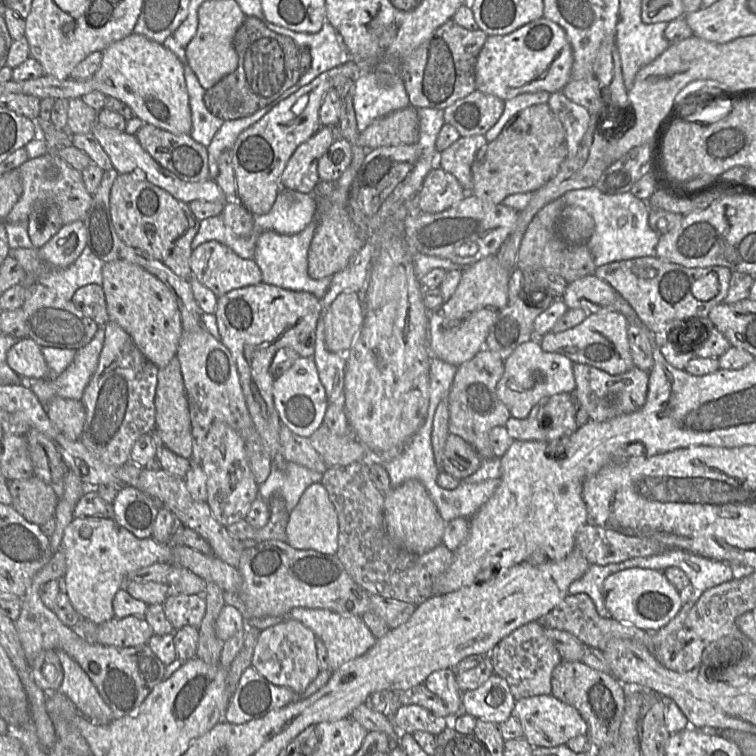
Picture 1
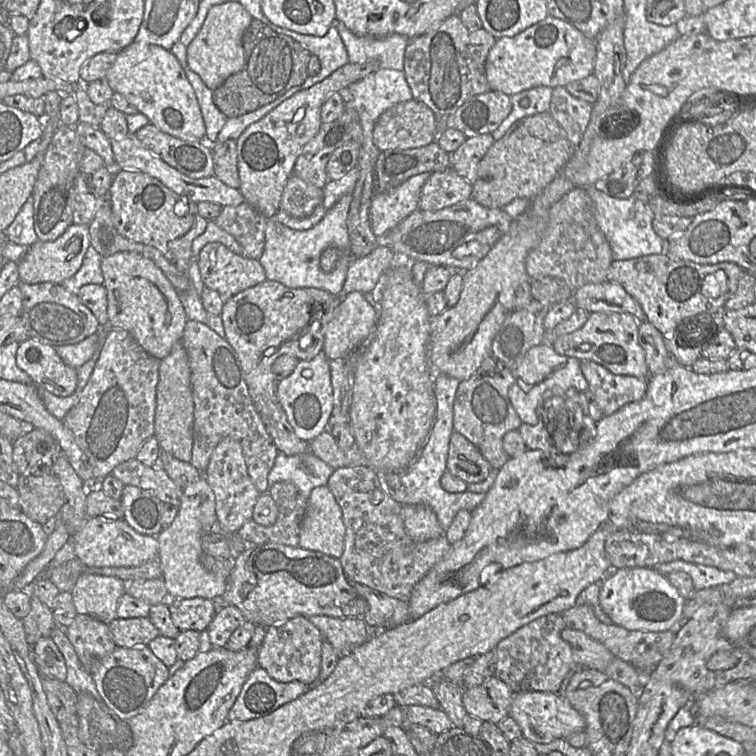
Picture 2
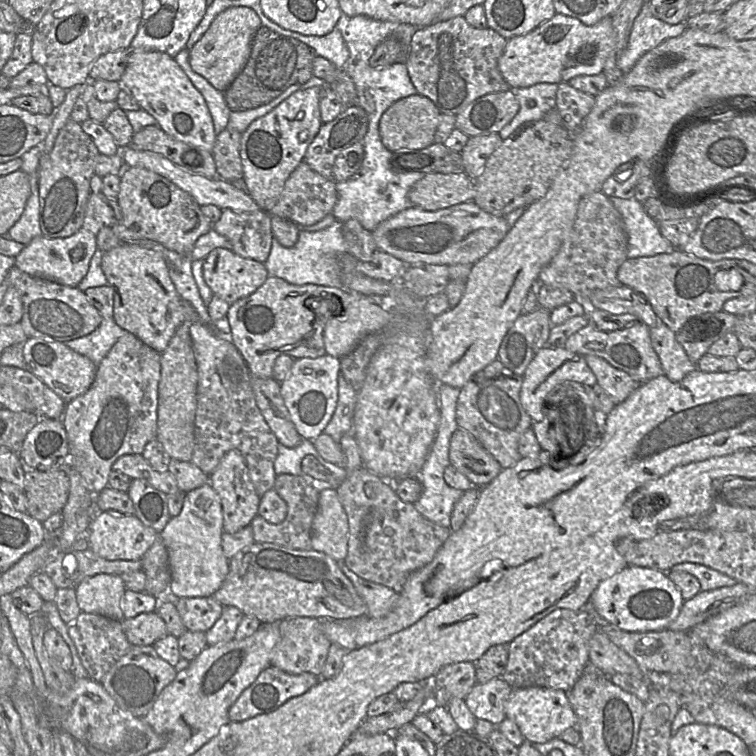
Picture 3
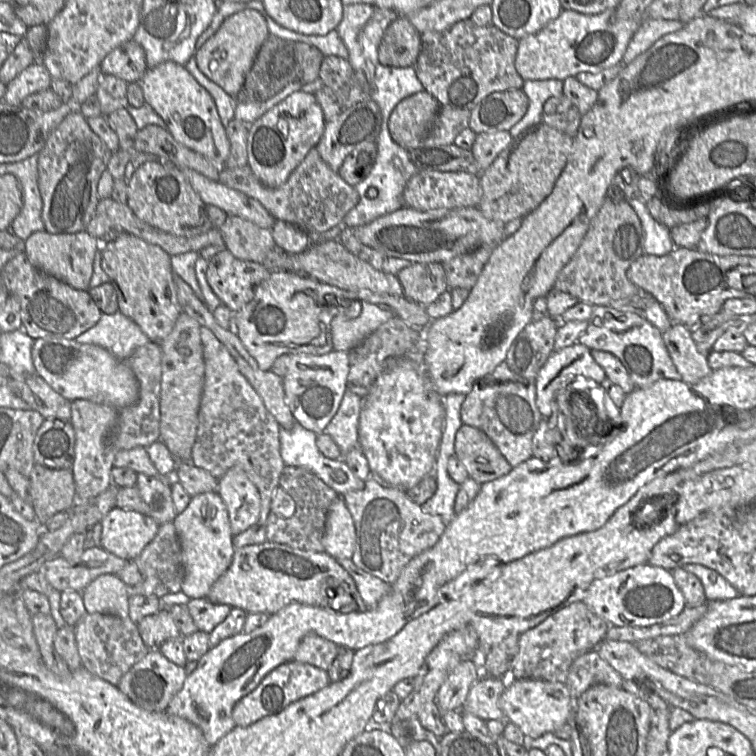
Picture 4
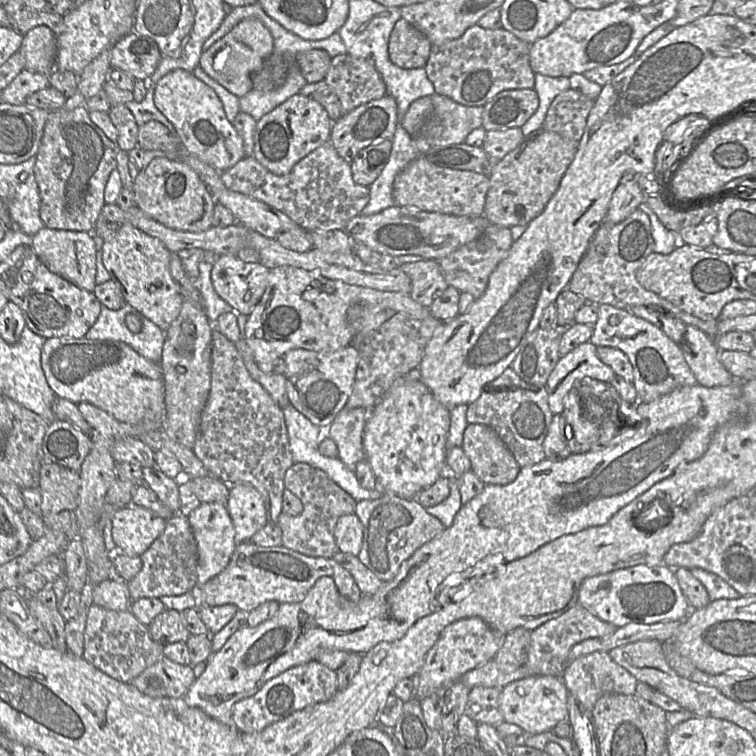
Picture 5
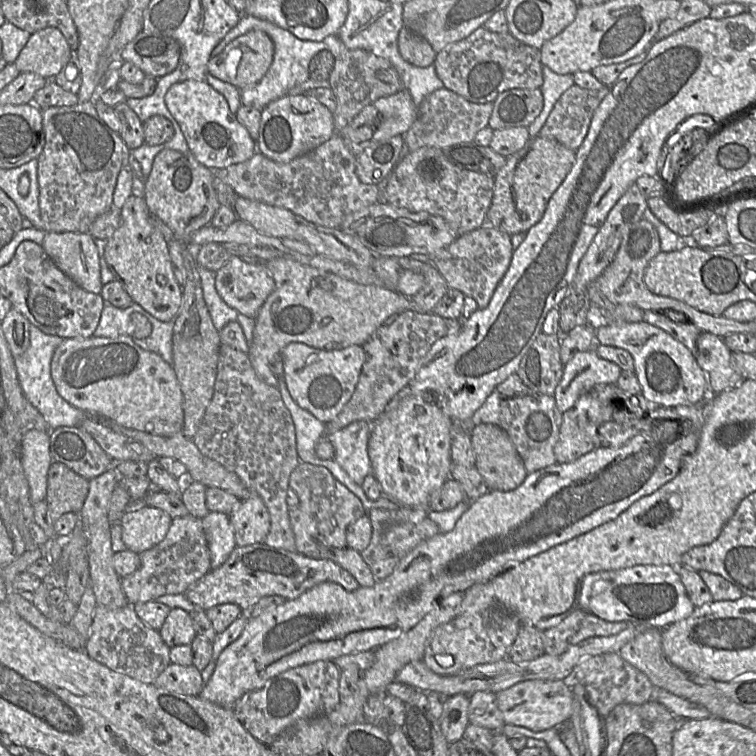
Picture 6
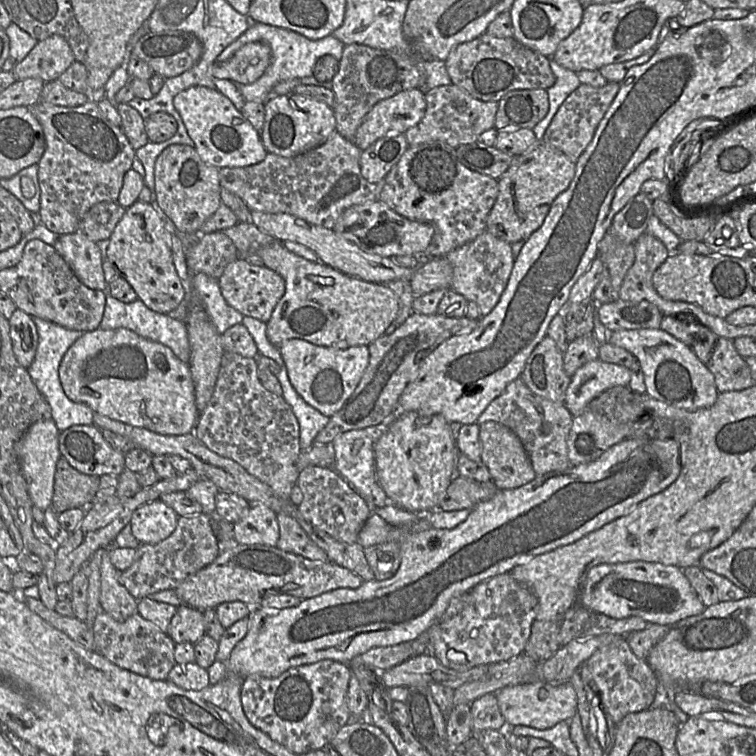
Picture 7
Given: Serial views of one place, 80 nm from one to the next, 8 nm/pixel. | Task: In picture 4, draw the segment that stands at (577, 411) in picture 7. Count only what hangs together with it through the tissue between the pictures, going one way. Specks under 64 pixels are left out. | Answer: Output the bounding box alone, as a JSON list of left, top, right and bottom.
[534,343,606,419]

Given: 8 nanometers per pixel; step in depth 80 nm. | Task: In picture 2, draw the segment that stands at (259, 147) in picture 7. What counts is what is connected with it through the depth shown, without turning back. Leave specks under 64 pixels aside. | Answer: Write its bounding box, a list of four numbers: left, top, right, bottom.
[104,41,206,141]

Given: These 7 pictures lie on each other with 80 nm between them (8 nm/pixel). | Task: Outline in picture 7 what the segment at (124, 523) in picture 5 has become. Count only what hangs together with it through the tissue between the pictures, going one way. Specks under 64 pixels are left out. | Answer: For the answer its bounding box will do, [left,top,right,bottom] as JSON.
[129,499,178,545]

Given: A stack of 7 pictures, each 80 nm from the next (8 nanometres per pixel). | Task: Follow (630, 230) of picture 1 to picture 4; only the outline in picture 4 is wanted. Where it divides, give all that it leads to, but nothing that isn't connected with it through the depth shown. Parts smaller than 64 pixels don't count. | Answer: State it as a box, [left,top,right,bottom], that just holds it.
[628,198,675,256]

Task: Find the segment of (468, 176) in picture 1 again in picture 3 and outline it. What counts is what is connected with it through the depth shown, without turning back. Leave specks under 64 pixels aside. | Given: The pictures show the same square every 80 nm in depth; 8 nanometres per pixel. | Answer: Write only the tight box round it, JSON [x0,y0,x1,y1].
[460,133,503,181]

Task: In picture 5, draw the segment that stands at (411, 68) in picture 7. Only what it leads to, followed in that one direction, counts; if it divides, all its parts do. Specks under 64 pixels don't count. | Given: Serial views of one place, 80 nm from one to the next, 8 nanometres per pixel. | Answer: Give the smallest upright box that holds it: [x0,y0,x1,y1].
[324,52,387,115]

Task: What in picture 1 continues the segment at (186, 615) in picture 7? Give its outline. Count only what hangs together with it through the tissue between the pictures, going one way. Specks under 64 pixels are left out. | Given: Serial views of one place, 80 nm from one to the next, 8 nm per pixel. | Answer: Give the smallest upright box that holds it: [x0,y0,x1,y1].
[96,616,154,648]

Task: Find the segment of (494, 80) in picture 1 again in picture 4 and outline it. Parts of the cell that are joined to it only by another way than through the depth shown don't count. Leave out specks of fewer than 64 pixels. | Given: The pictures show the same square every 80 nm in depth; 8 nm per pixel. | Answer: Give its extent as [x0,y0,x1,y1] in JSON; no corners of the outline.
[515,9,641,81]

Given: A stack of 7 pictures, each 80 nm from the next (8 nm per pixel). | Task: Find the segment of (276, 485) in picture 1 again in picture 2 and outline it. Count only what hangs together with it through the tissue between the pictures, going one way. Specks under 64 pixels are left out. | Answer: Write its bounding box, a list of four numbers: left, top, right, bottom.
[268,451,334,497]

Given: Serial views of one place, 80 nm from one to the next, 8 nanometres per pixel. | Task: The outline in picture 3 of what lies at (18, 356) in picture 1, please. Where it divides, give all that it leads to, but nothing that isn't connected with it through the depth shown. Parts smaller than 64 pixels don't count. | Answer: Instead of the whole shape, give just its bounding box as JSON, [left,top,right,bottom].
[22,338,97,403]

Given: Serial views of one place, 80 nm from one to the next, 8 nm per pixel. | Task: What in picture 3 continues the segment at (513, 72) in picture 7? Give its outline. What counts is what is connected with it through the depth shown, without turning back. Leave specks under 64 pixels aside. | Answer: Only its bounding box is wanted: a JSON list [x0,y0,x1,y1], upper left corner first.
[406,16,511,115]

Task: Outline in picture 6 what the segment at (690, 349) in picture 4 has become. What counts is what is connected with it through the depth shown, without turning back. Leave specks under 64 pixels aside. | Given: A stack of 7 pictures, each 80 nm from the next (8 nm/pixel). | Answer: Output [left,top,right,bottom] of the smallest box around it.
[696,332,744,394]

